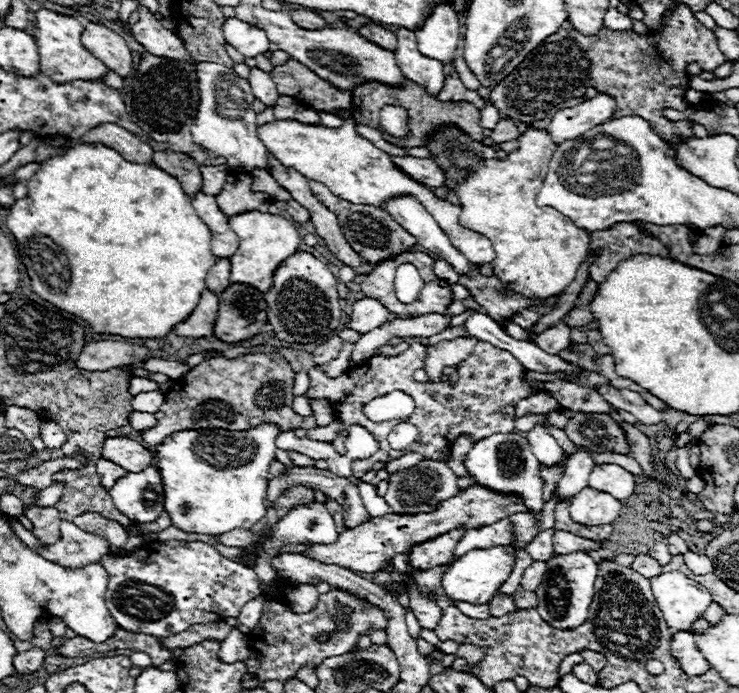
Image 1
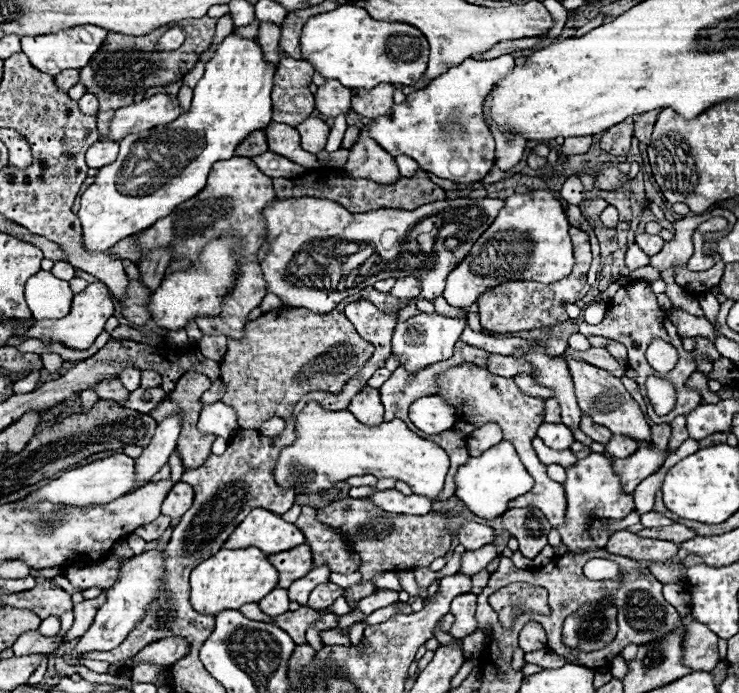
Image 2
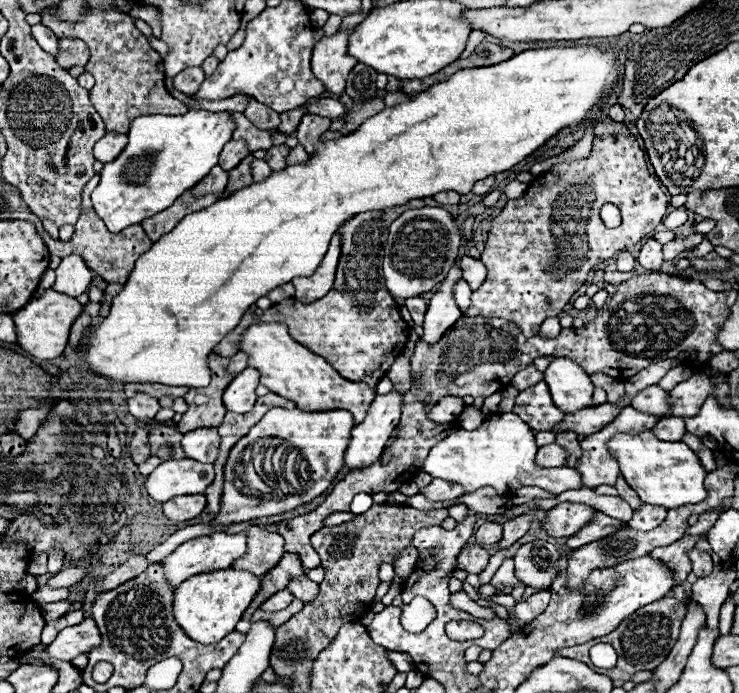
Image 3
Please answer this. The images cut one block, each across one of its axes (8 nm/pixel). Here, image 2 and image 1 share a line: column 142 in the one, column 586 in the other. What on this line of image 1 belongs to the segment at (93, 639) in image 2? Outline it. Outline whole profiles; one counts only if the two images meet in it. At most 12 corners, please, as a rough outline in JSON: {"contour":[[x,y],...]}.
{"contour":[[556,554],[536,588],[538,612],[558,628],[588,618],[598,564]]}

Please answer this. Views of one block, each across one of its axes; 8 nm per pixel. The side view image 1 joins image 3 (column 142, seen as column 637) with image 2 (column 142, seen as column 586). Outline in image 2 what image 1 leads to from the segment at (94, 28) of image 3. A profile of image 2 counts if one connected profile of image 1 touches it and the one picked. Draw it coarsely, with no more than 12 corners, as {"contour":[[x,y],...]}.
{"contour":[[216,18],[180,22],[186,42],[156,52],[162,34],[110,32],[80,70],[100,100],[98,132],[136,92],[188,74]]}

